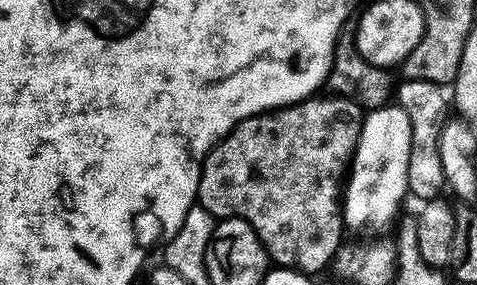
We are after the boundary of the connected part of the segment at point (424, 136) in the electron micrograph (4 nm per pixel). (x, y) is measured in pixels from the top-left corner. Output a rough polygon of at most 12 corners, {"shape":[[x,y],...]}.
{"shape":[[402,80],[395,101],[411,119],[408,192],[446,192],[439,135],[451,109],[444,88]]}

